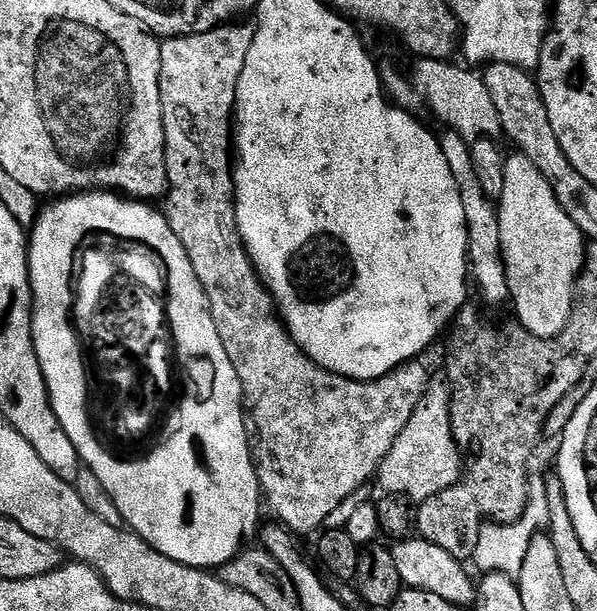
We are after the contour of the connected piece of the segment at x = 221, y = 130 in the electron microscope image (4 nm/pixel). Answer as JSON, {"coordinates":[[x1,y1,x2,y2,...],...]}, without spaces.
{"coordinates":[[223,24,214,30,203,34,189,34,183,38,168,38,162,42,160,52,160,104,162,105,162,119,164,120,164,136,166,137,166,184,167,191,164,195,164,213,172,232,176,232,180,244,184,244,184,252,188,252,188,260,192,260,192,272,196,272,196,280,200,280,200,288,204,288,204,296,210,305,212,320,216,324,216,332,220,332,220,344,224,344,224,352,228,352,228,360,232,360,232,368,236,368,236,376,240,376,240,388,242,389,242,401,248,411,249,421,258,429,256,434,256,469,258,472,258,484,261,493,270,501,274,514,279,523,285,526,291,534,303,536,313,535,326,526,328,516,344,504,348,496,359,493,366,481,377,475,379,466,392,452,392,444,404,432,408,420,416,412,420,400,426,391,426,385,430,383,431,371,426,371,422,360,405,362,403,366,397,366,392,372,388,372,379,378,373,378,370,382,357,382,355,378,345,378,335,374,332,370,326,370,323,366,317,366,311,358,307,357,298,345,294,343,285,325,280,321,280,315,275,307,274,298,262,283,258,273,254,271,252,260,246,251,244,240,240,236,240,228,236,224,236,204,234,203,234,168,232,165,232,119,234,116,234,101,236,100,236,84,240,84,240,72,244,72,244,60,252,48,254,31,248,25]]}

